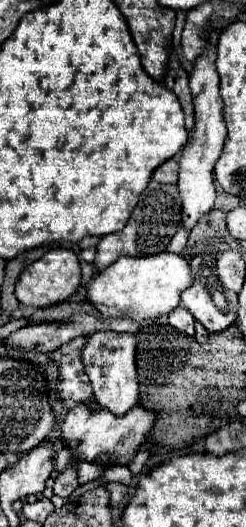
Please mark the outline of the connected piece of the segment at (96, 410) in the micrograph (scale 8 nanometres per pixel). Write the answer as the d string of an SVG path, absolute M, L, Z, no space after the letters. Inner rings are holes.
M80 403L72 407L62 423L62 441L64 445L72 451L74 459L84 459L84 461L94 461L98 455L108 455L114 463L118 465L128 465L136 453L138 447L150 437L150 431L154 427L158 413L152 409L146 409L142 405L132 407L124 415L114 415L108 409L102 409L102 405L92 403Z

